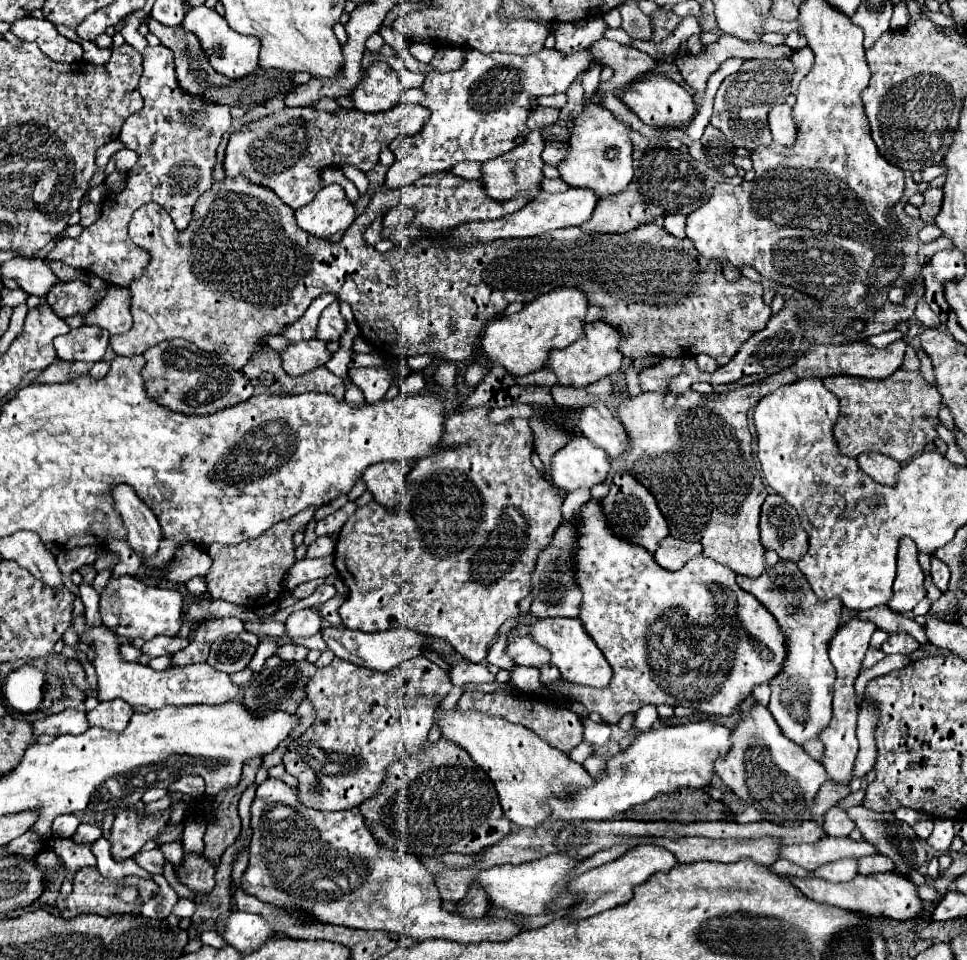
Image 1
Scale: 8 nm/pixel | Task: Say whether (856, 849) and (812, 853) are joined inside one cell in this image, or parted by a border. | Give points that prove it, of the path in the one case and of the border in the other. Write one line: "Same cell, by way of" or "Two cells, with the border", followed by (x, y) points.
Same cell, by way of (834, 850)

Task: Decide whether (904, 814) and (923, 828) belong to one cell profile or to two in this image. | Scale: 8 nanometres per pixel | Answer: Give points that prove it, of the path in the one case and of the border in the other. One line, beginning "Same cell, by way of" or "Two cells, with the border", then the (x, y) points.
Two cells, with the border (913, 827), (914, 823), (918, 819), (929, 816)

